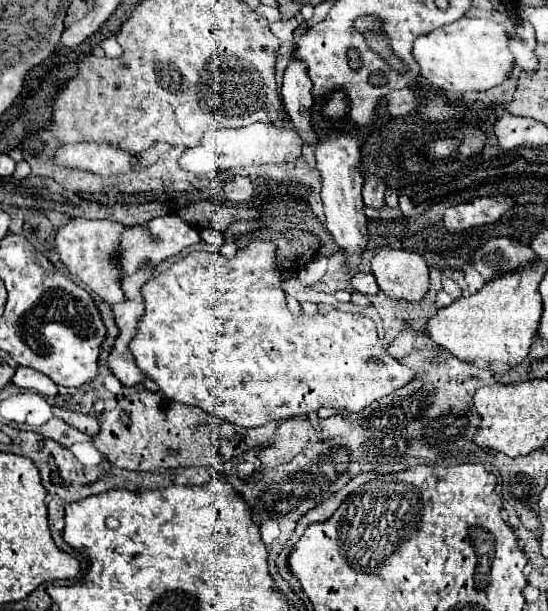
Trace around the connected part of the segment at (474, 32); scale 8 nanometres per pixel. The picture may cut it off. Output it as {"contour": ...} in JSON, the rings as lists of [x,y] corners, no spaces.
{"contour":[[[467,16],[419,36],[413,46],[413,56],[421,66],[421,76],[429,84],[453,94],[471,94],[495,88],[509,78],[515,64],[509,50],[509,32],[489,18]]]}

